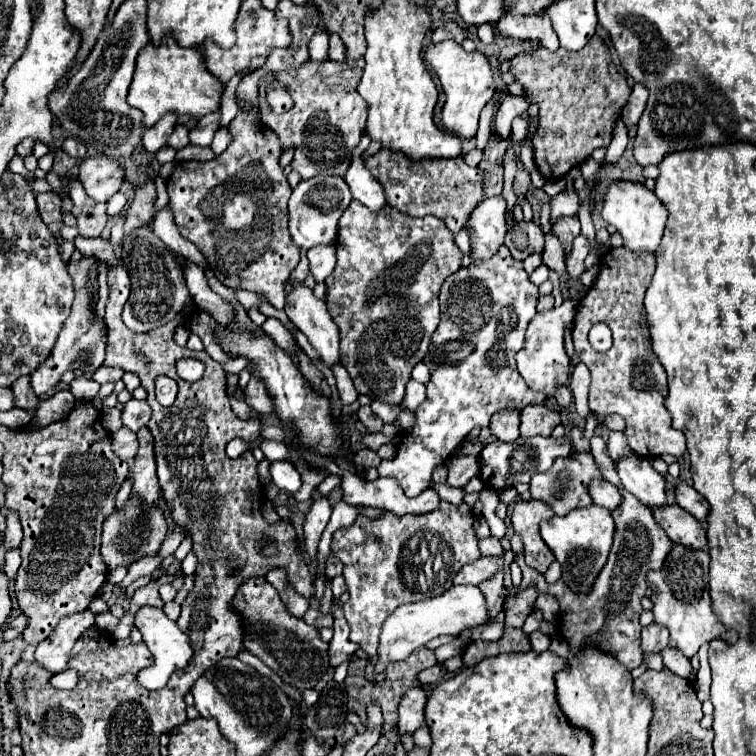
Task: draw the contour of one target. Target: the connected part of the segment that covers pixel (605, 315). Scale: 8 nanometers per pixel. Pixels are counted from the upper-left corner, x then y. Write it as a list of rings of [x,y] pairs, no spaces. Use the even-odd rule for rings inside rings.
[[[627,246],[609,248],[599,258],[599,274],[593,286],[587,290],[585,298],[577,306],[573,320],[573,342],[575,354],[591,372],[589,384],[589,408],[595,414],[619,414],[627,428],[625,436],[629,448],[643,456],[663,456],[671,454],[681,458],[685,452],[685,434],[673,430],[671,414],[665,408],[667,398],[667,374],[659,360],[653,356],[651,338],[647,328],[647,314],[643,308],[643,296],[651,282],[655,270],[653,254],[637,254]],[[603,322],[613,332],[613,348],[609,352],[597,352],[591,348],[587,334],[589,328]]]

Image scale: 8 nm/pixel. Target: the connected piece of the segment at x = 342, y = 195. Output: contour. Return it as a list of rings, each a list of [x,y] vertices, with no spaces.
[[[313,176],[309,180],[301,180],[289,198],[289,232],[293,242],[299,248],[309,250],[317,244],[333,244],[337,238],[337,222],[343,210],[351,202],[349,186],[345,186],[343,178],[337,176]]]

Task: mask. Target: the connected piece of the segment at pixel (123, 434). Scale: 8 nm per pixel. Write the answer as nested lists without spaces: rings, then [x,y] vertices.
[[[119,428],[113,434],[113,452],[121,458],[121,460],[131,460],[137,454],[137,434],[133,434],[131,430]]]

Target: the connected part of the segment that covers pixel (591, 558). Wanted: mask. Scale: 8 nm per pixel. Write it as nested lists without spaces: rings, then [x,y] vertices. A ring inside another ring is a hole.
[[[595,504],[541,522],[541,538],[555,554],[555,560],[561,564],[561,580],[569,586],[569,590],[577,594],[589,592],[589,588],[593,588],[597,574],[603,570],[607,562],[613,544],[613,534],[615,534],[615,522],[611,518],[611,512]]]

